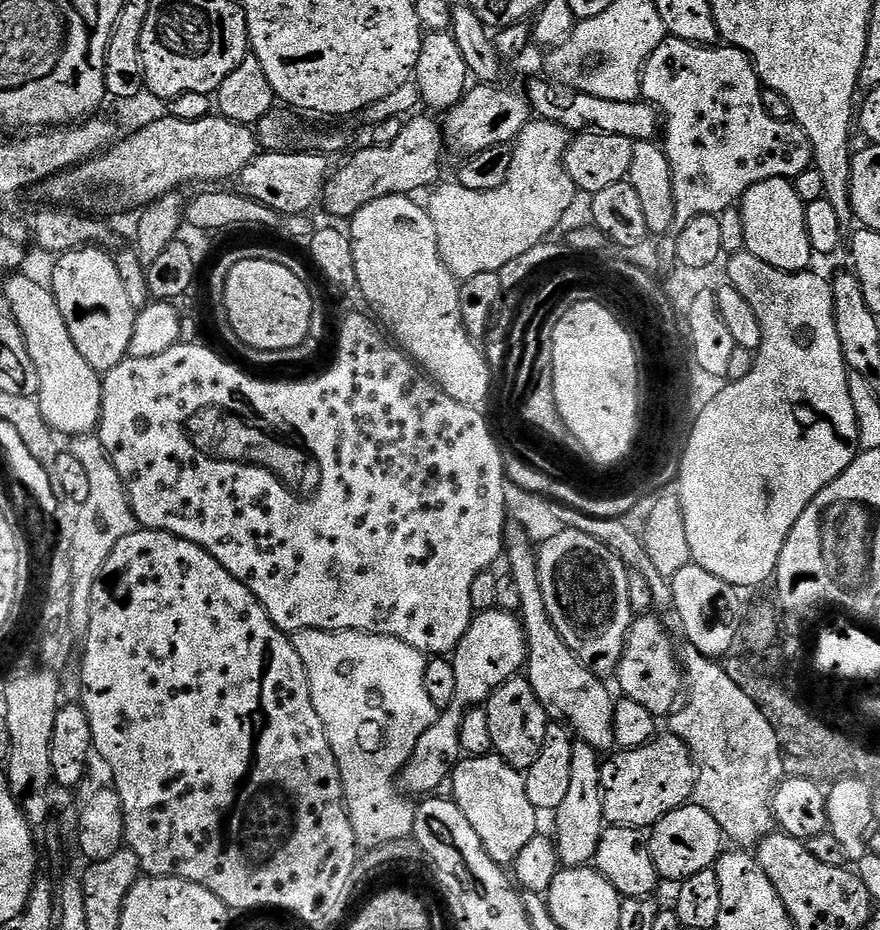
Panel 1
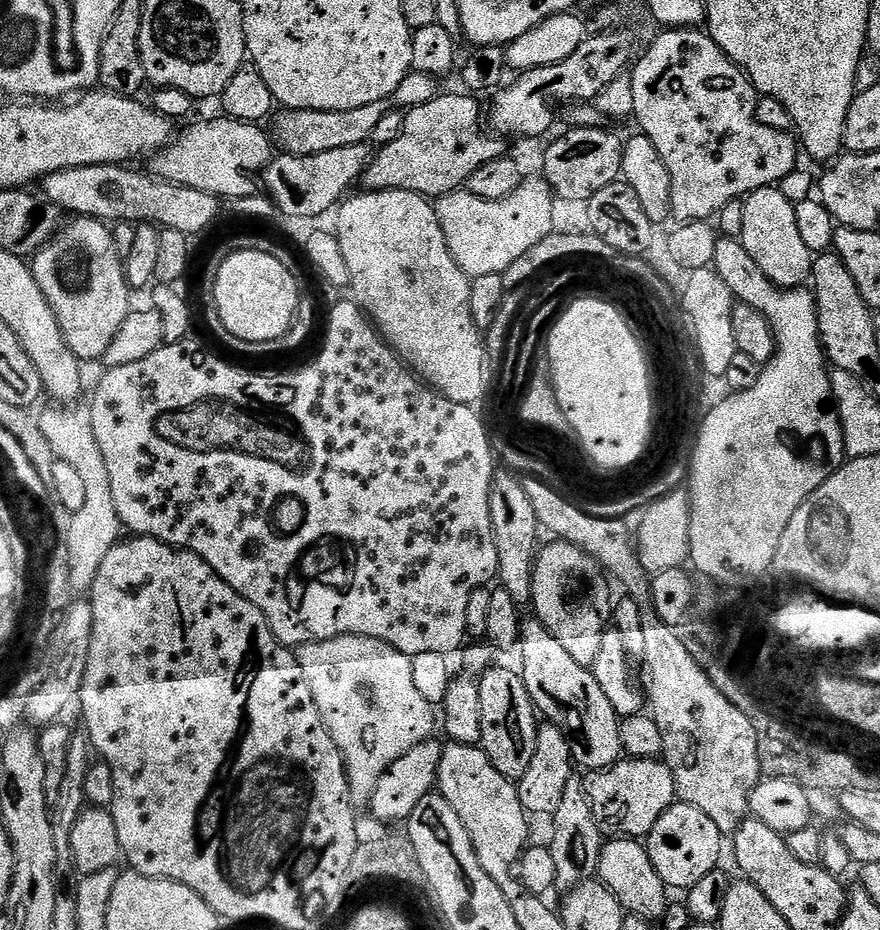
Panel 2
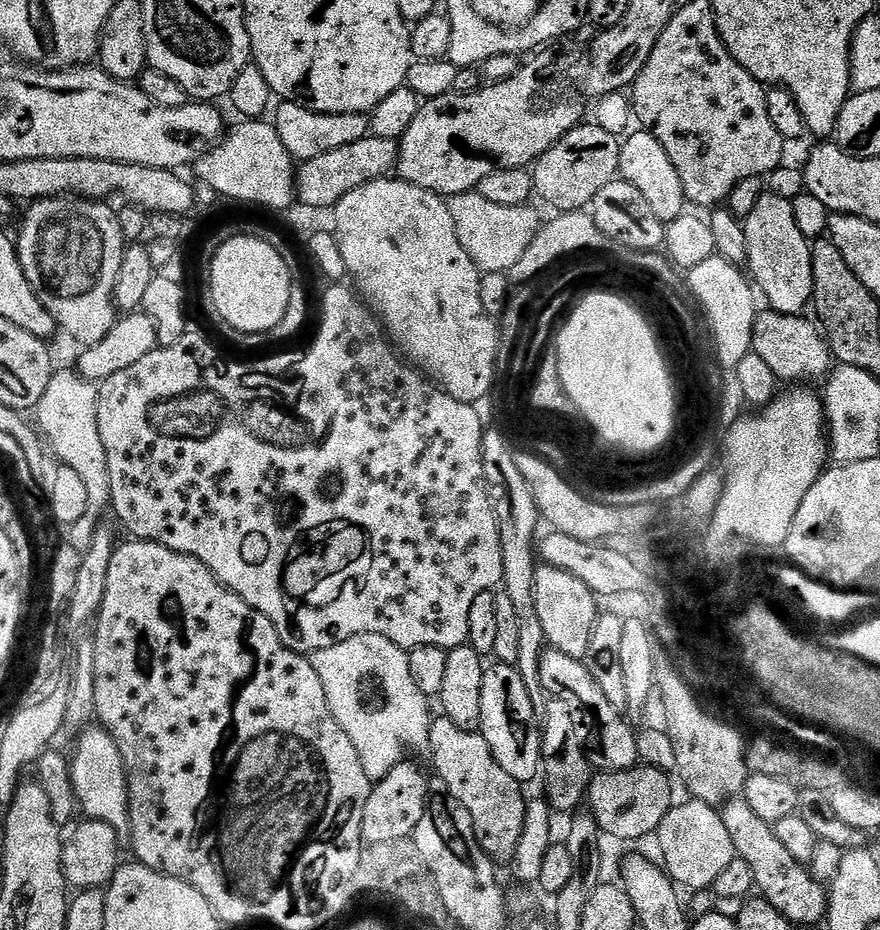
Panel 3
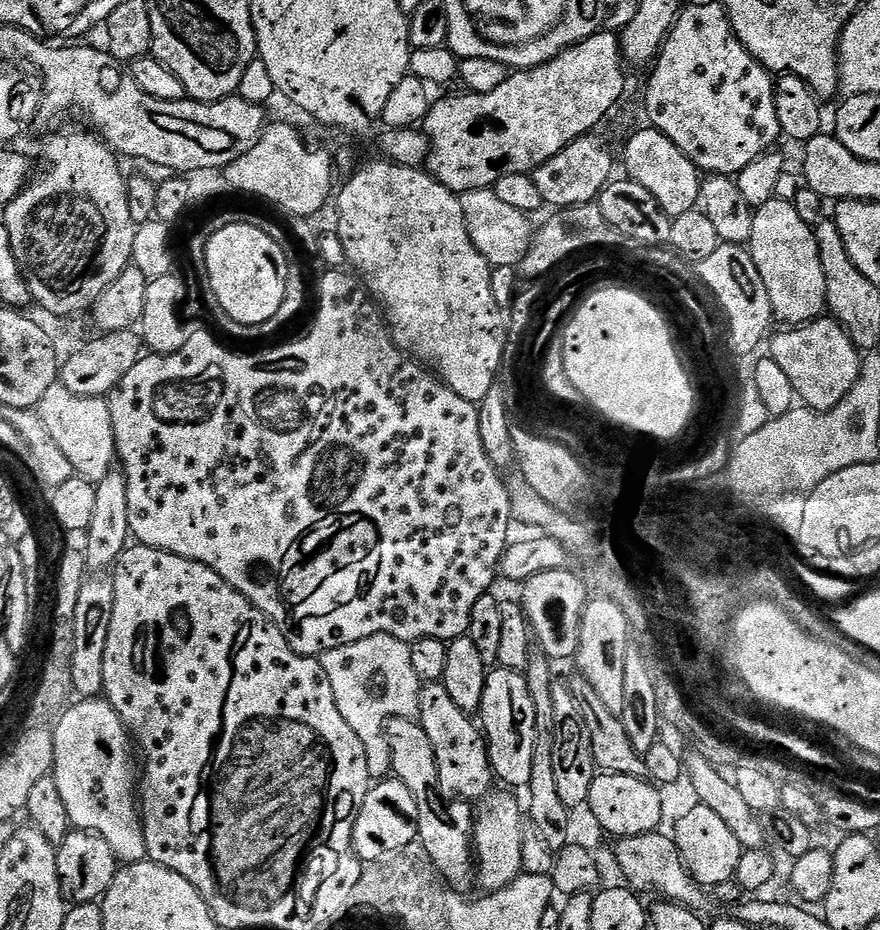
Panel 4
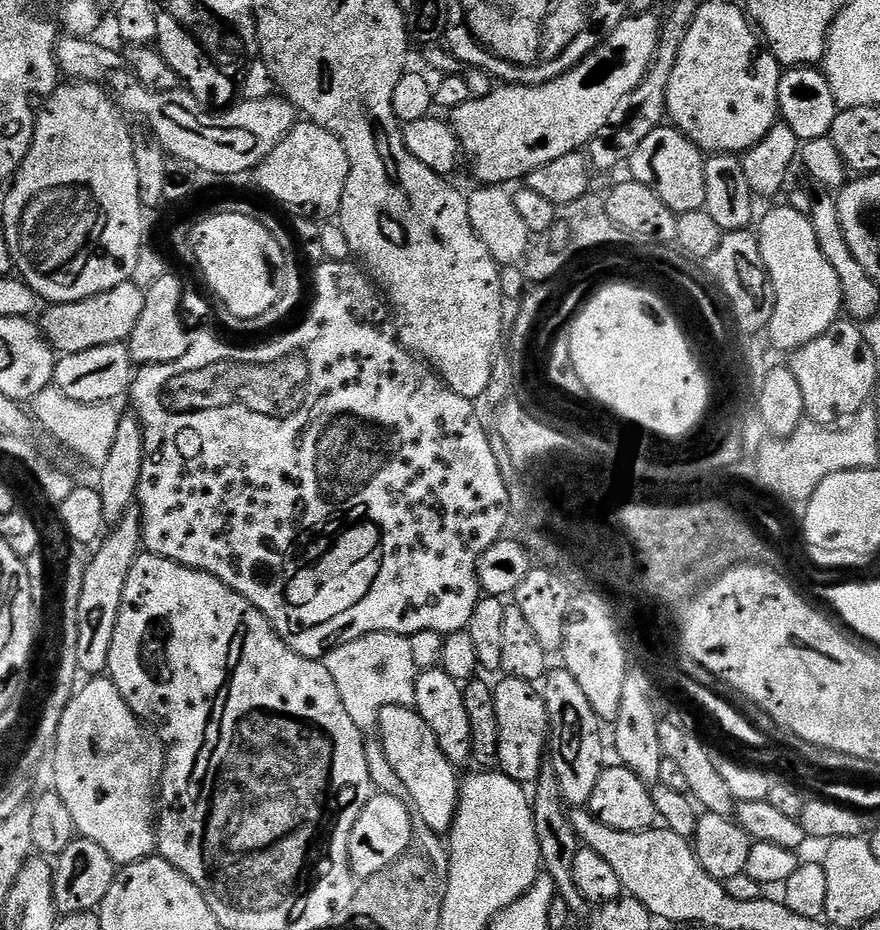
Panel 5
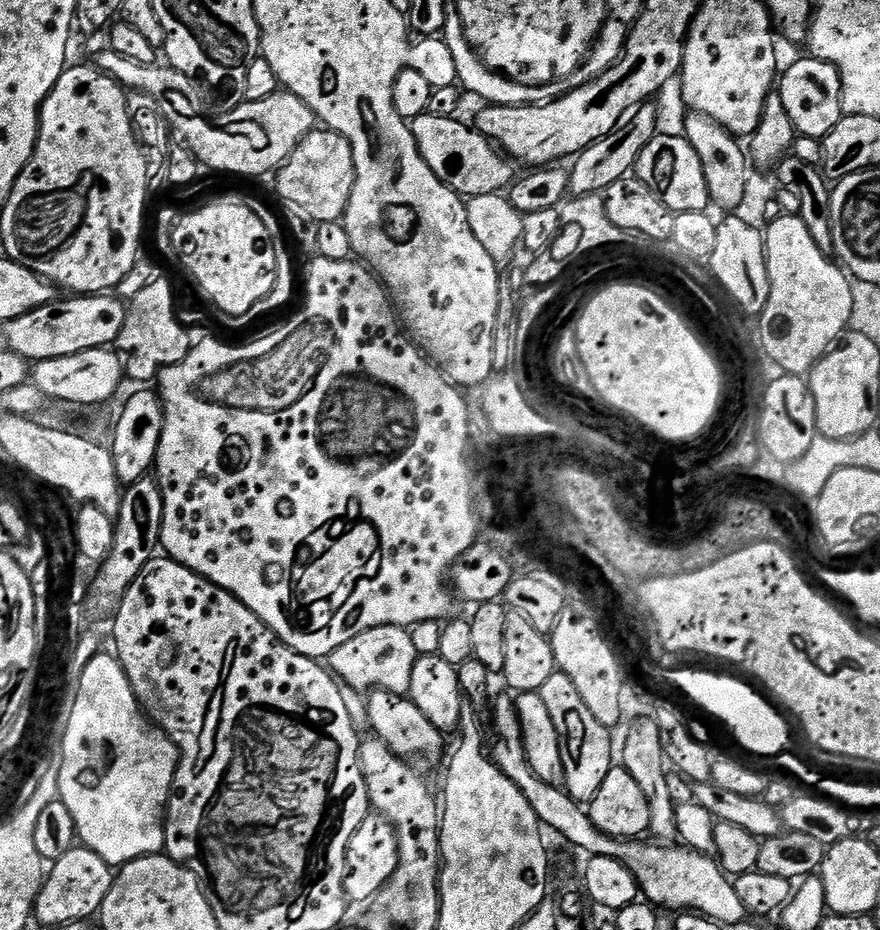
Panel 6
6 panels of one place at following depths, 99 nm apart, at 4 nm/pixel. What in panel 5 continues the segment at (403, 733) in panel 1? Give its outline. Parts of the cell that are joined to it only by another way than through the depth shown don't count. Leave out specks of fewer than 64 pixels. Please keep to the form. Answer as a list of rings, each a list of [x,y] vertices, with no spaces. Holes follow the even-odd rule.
[[[393,632],[366,634],[354,642],[338,646],[323,657],[322,662],[330,670],[338,694],[342,694],[346,714],[354,718],[354,726],[361,730],[375,729],[380,723],[380,711],[386,706],[410,708],[416,703],[418,670],[414,666],[414,654],[407,636]]]

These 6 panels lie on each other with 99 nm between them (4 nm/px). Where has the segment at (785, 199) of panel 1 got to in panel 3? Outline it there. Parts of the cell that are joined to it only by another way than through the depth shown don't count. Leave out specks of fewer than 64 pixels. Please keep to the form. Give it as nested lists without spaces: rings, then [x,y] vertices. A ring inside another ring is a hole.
[[[765,194],[743,225],[748,247],[746,268],[763,299],[764,296],[768,299],[767,307],[787,316],[800,316],[803,308],[807,304],[809,307],[814,300],[814,270],[810,240],[802,234],[802,230],[798,230],[792,201]]]

